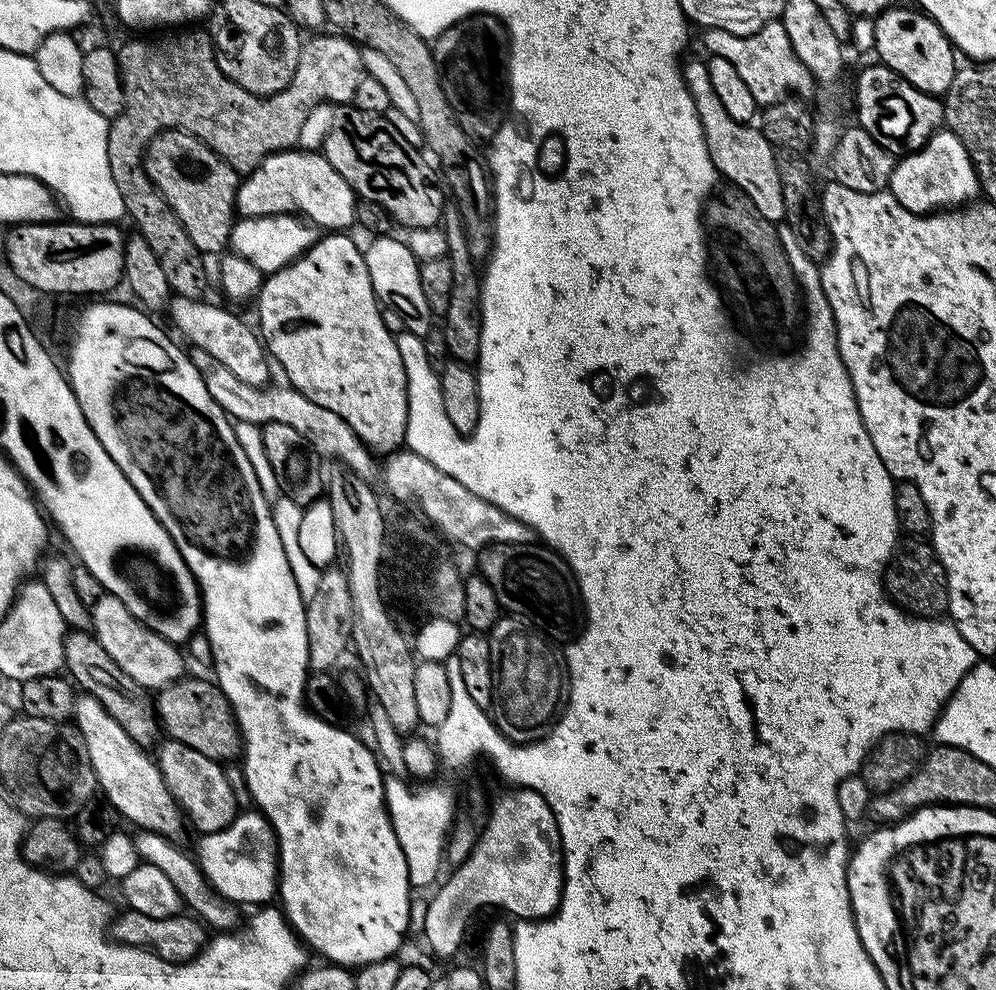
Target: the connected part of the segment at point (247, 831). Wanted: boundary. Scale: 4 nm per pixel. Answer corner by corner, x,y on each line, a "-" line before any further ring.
259,810
237,815
229,828
199,837
198,865
212,889
225,900
237,905
264,906
278,892
278,853
276,833

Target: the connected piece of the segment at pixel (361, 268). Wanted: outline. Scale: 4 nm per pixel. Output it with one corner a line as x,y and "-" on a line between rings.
348,234
325,236
325,240
317,239
304,255
263,281
258,293
258,332
266,341
267,355
280,363
291,387
310,398
310,402
338,414
373,453
391,454
405,443
408,425
408,383
402,354
398,354
394,332
384,321
385,313
372,289
362,248

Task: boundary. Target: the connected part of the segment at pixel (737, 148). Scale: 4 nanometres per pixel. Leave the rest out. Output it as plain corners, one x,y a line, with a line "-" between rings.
703,59
692,60
689,64
687,61
682,71
686,86
694,98
694,106
700,115
708,153
716,168
725,179
736,184
749,196
750,202
754,202
762,217
775,222
783,221
784,202
777,149
765,138
759,127
752,128
751,123
743,124
726,114
718,94
714,94
708,65

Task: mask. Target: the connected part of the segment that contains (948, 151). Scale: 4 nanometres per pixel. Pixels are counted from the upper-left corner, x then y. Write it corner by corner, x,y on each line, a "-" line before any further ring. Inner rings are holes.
941,130
931,136
917,152
895,161
888,188
906,210
917,214
932,214
937,210
952,210
977,199
980,181
966,154
966,146
953,132

